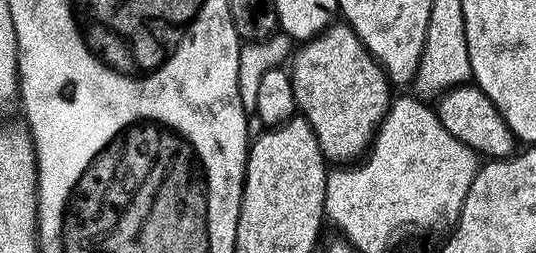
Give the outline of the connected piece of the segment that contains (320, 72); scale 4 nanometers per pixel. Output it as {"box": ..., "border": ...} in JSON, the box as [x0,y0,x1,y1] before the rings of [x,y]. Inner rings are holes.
{"box":[289,24,393,163],"border":[[[332,24],[316,38],[306,39],[300,46],[303,47],[300,50],[298,47],[294,51],[289,62],[289,73],[298,113],[313,128],[323,149],[323,157],[328,163],[350,163],[354,159],[351,158],[354,154],[362,155],[364,150],[370,147],[380,122],[387,115],[387,107],[393,101],[392,83],[388,82],[387,74],[379,66],[379,61],[368,52],[365,44],[349,25]]]}

